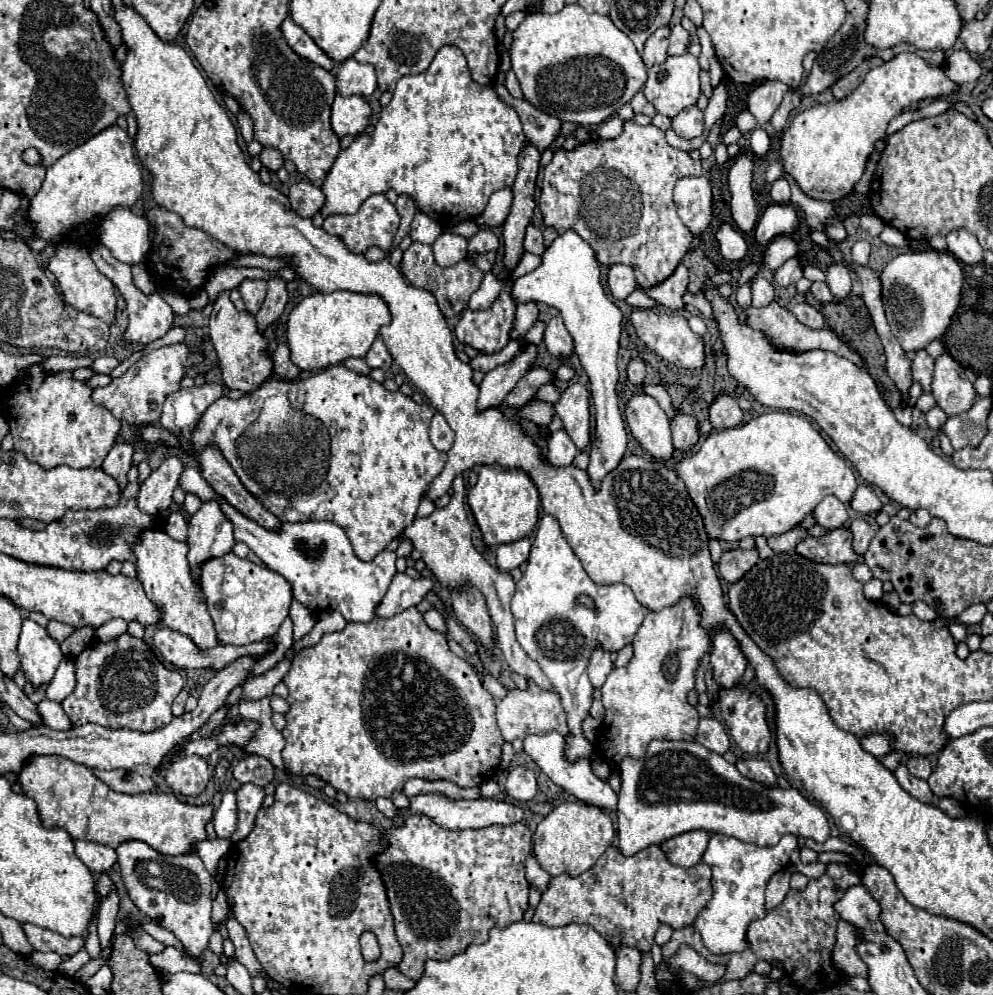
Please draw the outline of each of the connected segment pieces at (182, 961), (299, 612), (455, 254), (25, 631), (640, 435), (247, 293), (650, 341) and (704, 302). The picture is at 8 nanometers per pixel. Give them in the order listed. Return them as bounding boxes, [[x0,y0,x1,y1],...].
[[150,947,200,973],[290,601,314,641],[434,233,466,267],[18,619,62,689],[626,393,674,459],[238,279,266,313],[630,309,706,369],[684,291,714,321]]

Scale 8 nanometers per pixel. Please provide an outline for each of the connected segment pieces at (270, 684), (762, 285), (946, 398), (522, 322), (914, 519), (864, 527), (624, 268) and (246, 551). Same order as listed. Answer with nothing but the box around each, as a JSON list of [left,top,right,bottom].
[[240,655,292,701],[752,277,774,307],[932,353,976,417],[510,301,538,339],[910,509,932,527],[850,517,876,555],[608,265,638,299],[232,543,260,563]]

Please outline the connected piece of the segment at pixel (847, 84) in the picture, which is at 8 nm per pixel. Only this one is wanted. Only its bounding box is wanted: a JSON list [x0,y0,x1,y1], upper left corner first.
[832,57,884,99]

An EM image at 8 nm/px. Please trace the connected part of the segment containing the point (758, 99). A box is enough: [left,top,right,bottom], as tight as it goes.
[748,81,790,125]

